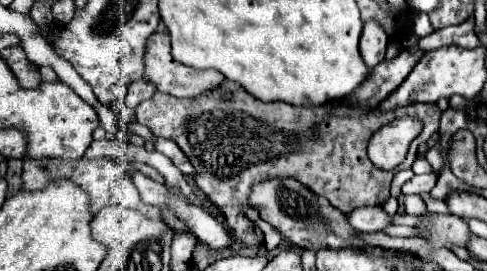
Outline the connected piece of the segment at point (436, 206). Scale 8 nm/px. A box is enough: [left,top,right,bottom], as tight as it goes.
[422,193,451,215]

